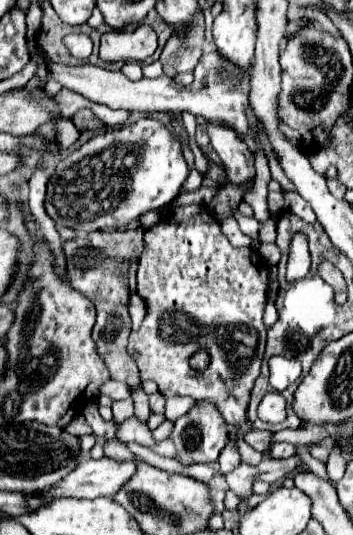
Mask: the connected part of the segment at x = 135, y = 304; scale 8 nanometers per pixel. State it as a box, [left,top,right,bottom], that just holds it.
[130,292,146,330]

